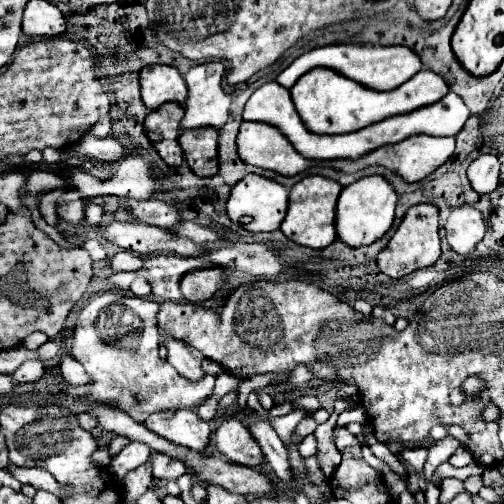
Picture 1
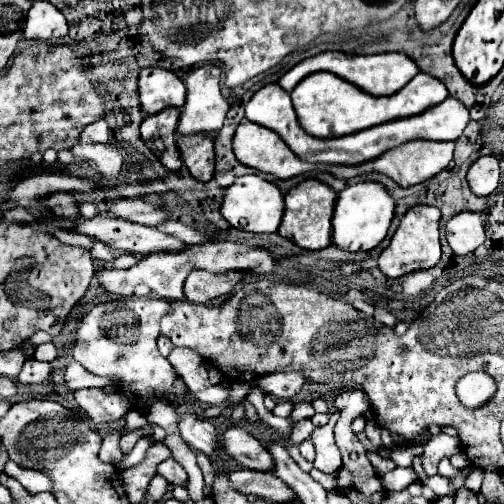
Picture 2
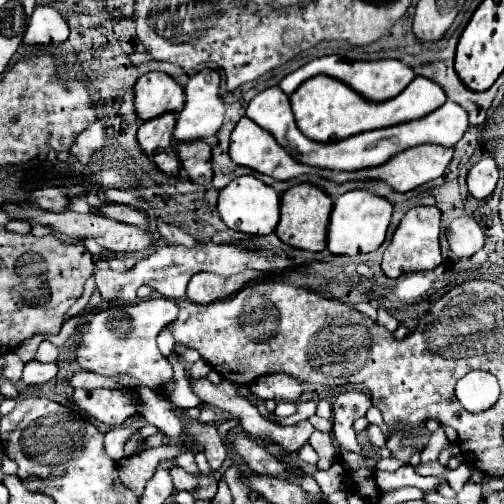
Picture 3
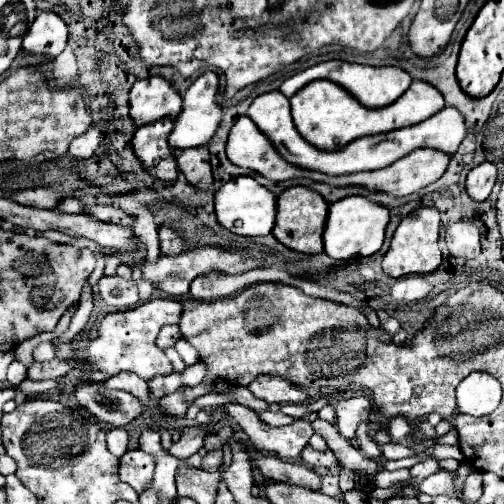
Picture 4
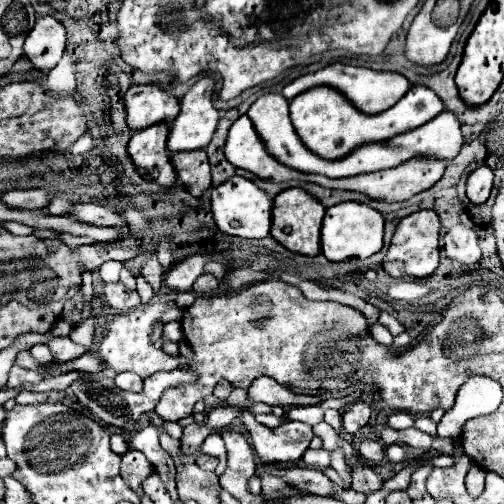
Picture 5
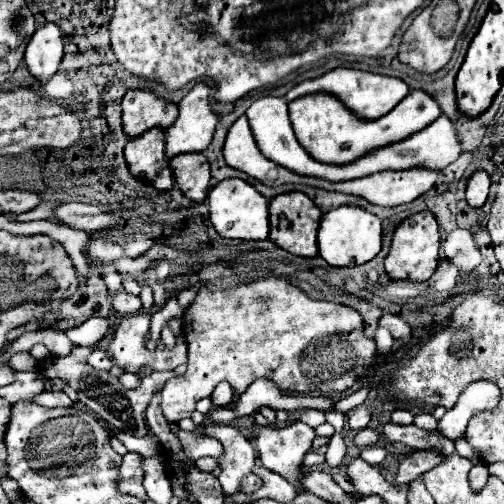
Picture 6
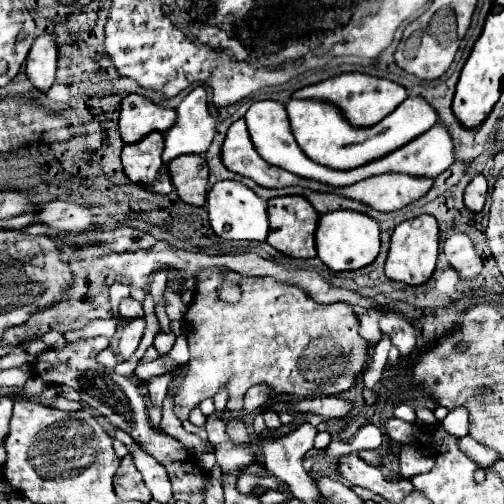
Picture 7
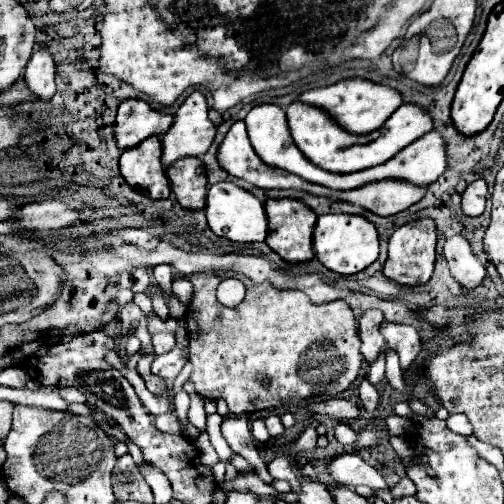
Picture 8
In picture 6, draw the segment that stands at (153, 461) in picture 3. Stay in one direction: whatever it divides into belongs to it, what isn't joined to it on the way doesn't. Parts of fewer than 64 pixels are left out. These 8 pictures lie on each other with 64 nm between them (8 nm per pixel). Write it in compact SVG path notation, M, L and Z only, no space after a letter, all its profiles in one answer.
M128 452L120 466L120 484L118 484L120 492L128 492L140 500L146 500L146 492L142 488L142 478L144 478L142 456L136 452Z

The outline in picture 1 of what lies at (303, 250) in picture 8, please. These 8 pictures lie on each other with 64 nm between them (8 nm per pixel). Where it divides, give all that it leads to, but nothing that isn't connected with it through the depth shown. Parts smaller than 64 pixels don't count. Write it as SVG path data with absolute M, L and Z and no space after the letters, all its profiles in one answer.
M306 176L294 188L290 190L290 204L288 204L288 214L280 226L286 238L300 246L308 248L326 248L336 240L336 202L342 192L342 186L326 176Z

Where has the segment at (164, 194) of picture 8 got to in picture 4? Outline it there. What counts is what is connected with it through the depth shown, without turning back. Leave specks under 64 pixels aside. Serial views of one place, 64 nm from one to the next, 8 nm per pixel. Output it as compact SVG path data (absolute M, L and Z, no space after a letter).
M162 118L152 124L144 124L136 130L132 138L132 148L142 160L144 168L160 180L176 180L178 164L168 144L172 132L172 120Z

